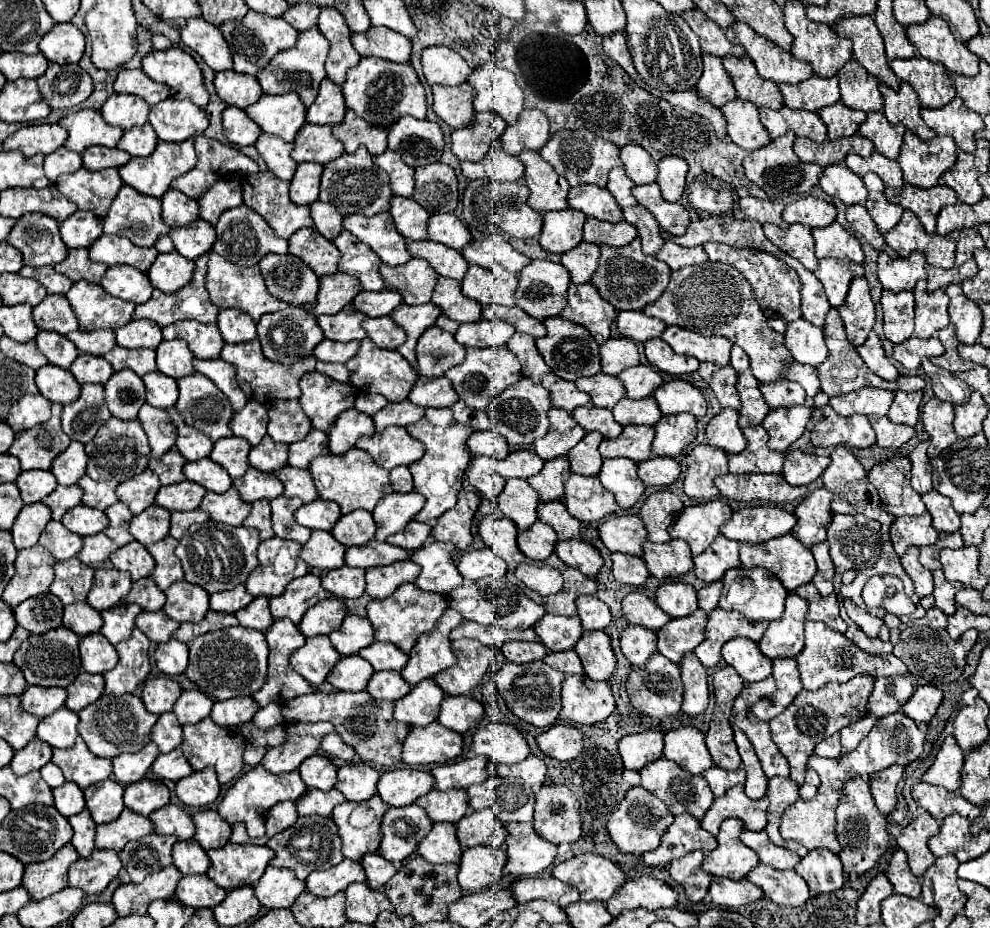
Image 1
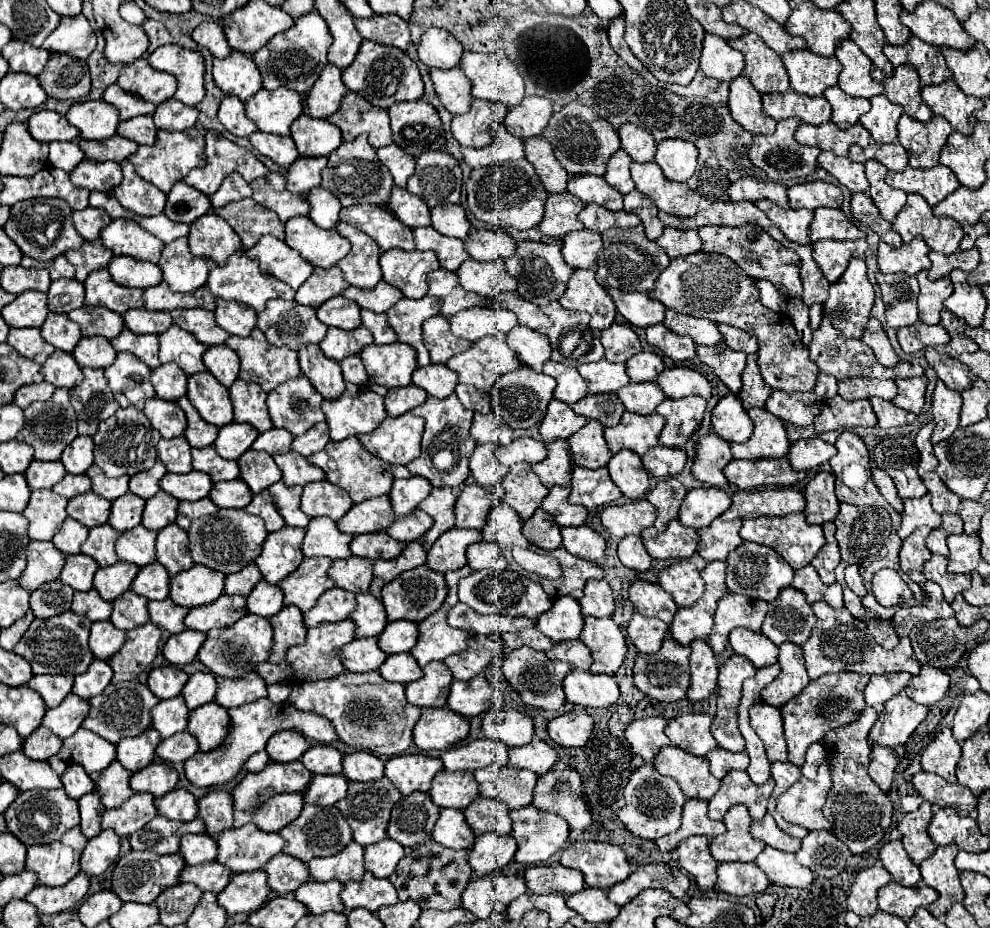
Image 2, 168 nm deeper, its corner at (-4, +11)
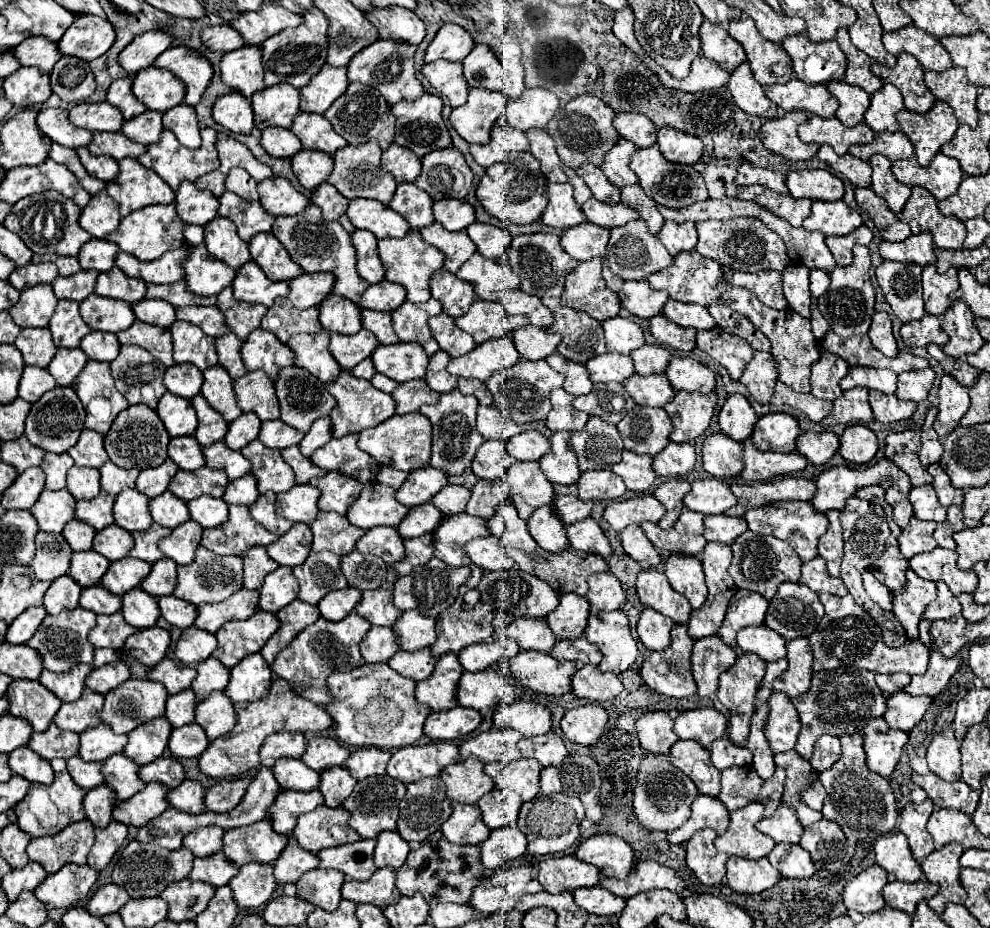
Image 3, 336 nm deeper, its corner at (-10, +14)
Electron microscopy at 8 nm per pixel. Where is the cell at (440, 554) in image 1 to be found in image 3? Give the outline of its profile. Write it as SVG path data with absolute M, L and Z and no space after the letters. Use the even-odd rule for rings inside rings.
M460 513L454 517L442 519L438 531L434 531L434 555L444 561L448 567L470 565L470 559L464 553L464 545L476 537L488 537L490 531L486 521Z

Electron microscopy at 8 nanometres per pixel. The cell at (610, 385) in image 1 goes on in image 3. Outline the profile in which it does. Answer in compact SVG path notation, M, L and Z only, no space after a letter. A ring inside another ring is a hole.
M604 353L604 355L592 357L586 363L586 369L594 383L610 383L610 381L624 383L628 377L634 375L632 359L618 353Z

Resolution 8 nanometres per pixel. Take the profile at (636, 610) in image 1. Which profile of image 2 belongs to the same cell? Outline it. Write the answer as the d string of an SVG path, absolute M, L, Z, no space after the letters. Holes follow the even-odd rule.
M634 580L628 588L628 594L630 594L634 608L642 616L656 616L656 618L664 620L666 624L672 624L678 604L660 584L646 582L646 580Z

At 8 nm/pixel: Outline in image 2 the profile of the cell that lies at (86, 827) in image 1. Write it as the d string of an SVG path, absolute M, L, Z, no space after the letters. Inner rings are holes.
M90 792L90 794L84 794L80 800L78 800L78 806L80 806L80 826L82 826L82 832L86 838L94 838L102 832L100 828L100 820L102 820L102 814L104 814L104 806L100 802L100 796L96 792Z

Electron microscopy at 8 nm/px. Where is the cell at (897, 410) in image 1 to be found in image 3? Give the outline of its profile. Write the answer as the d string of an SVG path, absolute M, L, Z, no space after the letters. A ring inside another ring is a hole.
M932 367L928 369L922 369L922 371L908 371L908 373L902 373L898 375L898 391L896 391L896 397L906 401L924 401L932 389L932 383L934 383L934 371Z

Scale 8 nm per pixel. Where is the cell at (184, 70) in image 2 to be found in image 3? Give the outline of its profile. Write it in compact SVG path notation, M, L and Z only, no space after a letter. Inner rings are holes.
M184 45L166 49L166 53L156 57L154 65L172 71L186 85L186 105L196 105L212 79L212 65L198 51L192 51Z

